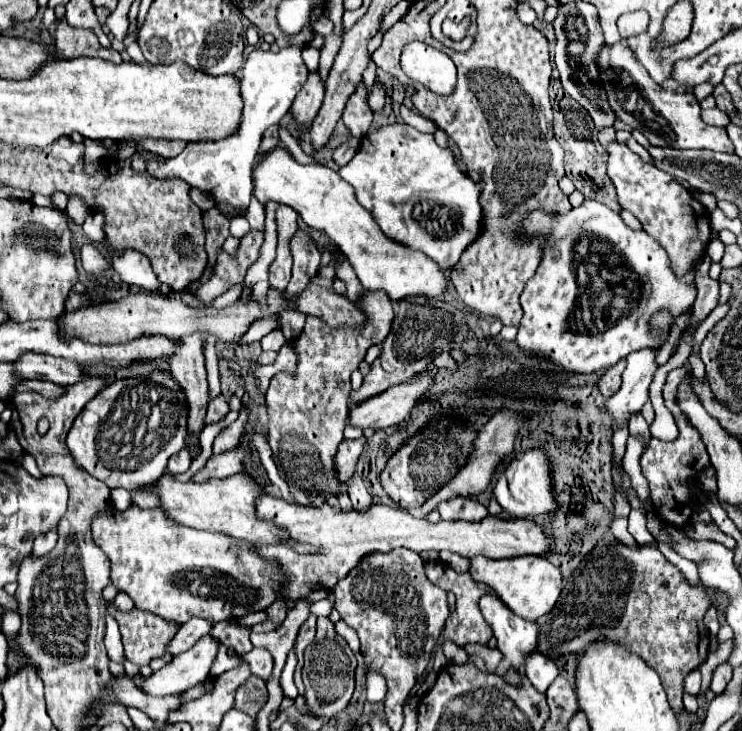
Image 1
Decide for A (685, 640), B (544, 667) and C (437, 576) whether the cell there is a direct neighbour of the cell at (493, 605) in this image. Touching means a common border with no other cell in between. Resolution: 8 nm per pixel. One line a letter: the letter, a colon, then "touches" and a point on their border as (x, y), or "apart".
A: touches (537, 636)
B: touches (523, 661)
C: touches (482, 613)

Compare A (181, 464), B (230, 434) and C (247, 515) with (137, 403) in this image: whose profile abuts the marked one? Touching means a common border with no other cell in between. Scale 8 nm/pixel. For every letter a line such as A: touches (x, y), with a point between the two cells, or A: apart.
A: touches (172, 455)
B: apart
C: touches (154, 481)

